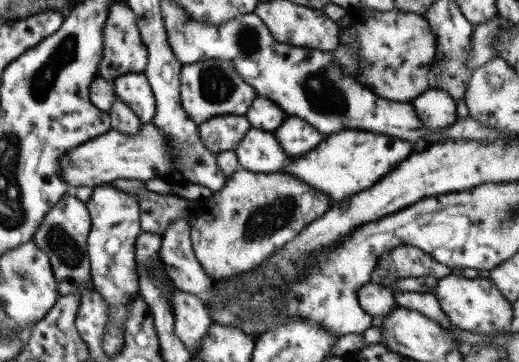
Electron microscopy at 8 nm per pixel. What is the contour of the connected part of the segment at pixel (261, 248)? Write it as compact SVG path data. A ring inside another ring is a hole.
M239 168L227 177L221 191L214 191L208 198L206 211L193 223L190 239L195 258L215 281L253 271L273 251L318 220L331 205L329 195L289 173L249 172Z

